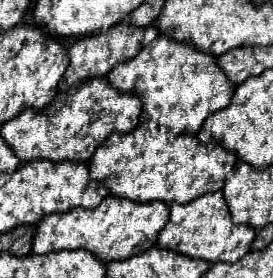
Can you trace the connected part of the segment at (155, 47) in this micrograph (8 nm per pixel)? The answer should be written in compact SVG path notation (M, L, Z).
M157 37L131 61L115 65L107 79L113 89L139 97L143 105L139 125L165 127L173 135L195 135L209 115L231 101L235 91L235 85L217 67L215 57L207 57L207 53L191 49L191 45L179 45L169 37Z

